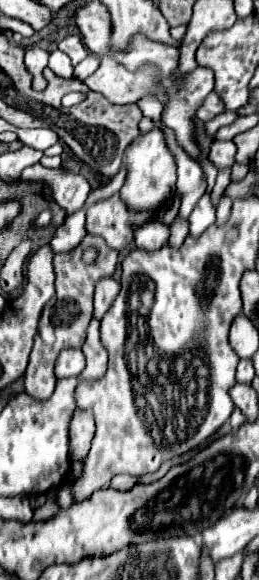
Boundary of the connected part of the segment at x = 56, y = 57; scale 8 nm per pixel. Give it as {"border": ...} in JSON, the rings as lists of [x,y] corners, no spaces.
{"border":[[[61,50],[51,52],[49,68],[51,68],[57,76],[61,76],[61,78],[73,78],[73,66],[71,66],[71,60],[69,60],[67,54],[63,54]]]}

